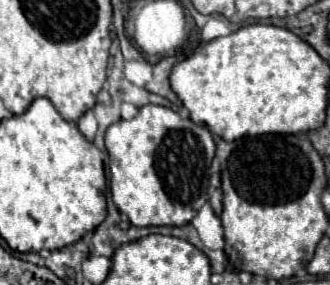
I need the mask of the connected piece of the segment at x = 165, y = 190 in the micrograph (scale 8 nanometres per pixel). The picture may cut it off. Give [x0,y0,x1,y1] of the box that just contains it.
[105,104,215,226]

